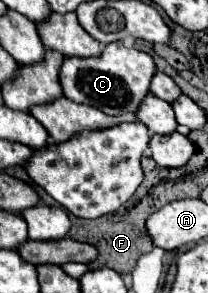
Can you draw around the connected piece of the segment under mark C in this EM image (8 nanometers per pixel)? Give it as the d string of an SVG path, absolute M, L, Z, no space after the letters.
M111 42L103 48L97 58L77 58L65 56L59 68L59 82L63 94L79 104L89 104L109 116L119 116L121 112L137 112L141 98L149 92L149 82L155 74L153 58L141 50L127 48L123 42Z

